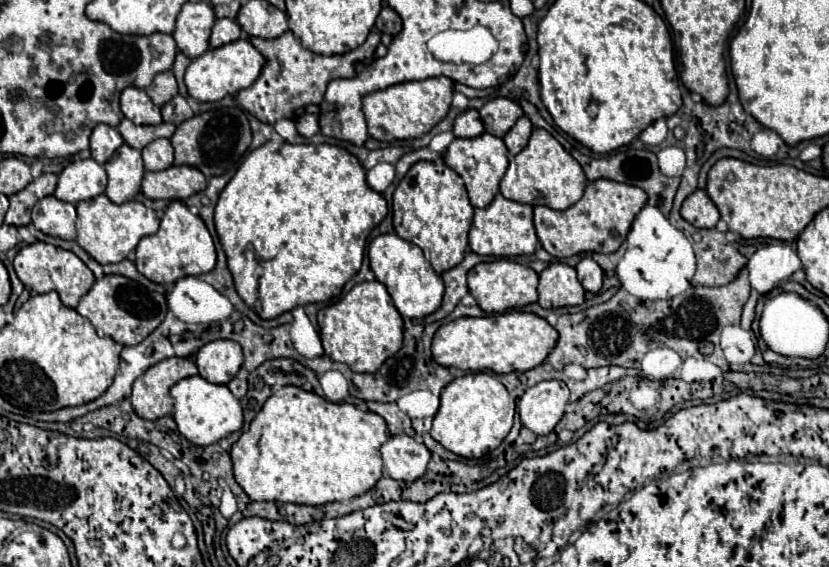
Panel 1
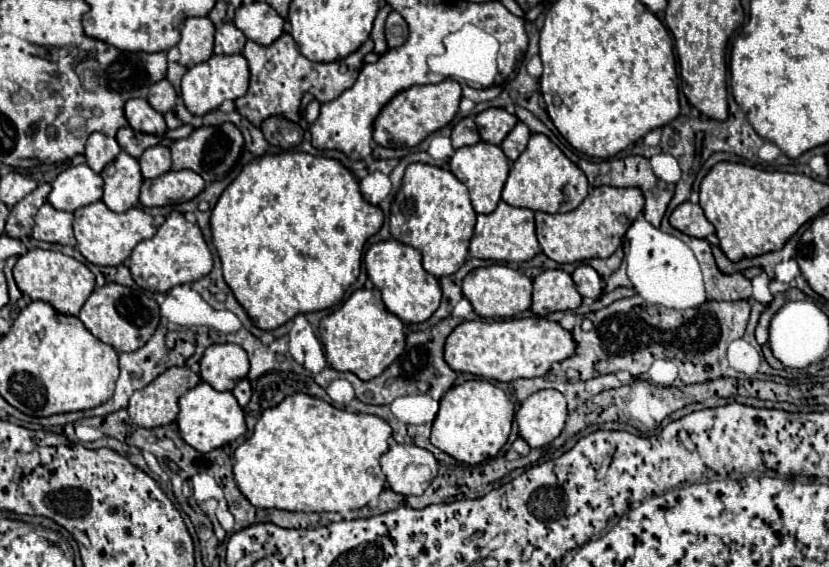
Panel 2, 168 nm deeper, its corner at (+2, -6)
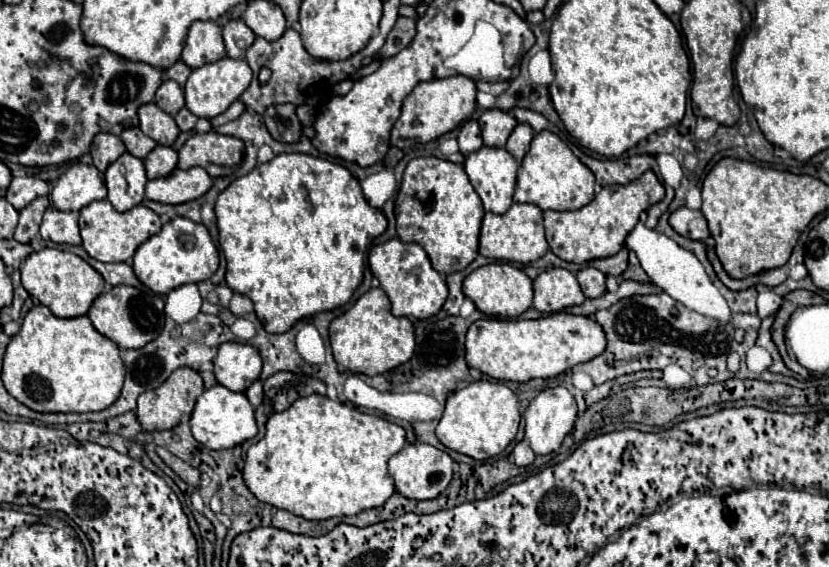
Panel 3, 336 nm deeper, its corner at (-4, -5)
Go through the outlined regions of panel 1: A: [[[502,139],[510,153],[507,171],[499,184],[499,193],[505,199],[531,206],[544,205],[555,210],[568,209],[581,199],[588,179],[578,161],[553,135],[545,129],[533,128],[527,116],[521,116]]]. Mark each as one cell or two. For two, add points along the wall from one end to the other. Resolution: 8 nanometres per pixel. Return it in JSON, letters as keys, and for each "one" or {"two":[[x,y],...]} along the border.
{"A":{"two":[[534,128],[526,145],[510,156]]}}

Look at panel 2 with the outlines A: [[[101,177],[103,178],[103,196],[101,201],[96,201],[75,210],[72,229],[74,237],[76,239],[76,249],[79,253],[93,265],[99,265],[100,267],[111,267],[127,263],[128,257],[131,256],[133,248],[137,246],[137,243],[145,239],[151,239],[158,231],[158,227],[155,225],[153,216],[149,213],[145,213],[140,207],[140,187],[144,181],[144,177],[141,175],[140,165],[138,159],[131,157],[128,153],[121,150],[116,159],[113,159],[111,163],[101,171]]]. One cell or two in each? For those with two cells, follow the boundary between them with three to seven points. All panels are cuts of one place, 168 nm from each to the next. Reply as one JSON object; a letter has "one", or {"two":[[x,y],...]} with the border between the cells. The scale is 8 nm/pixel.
{"A":{"two":[[102,199],[115,212],[123,212],[131,206],[138,205]]}}

